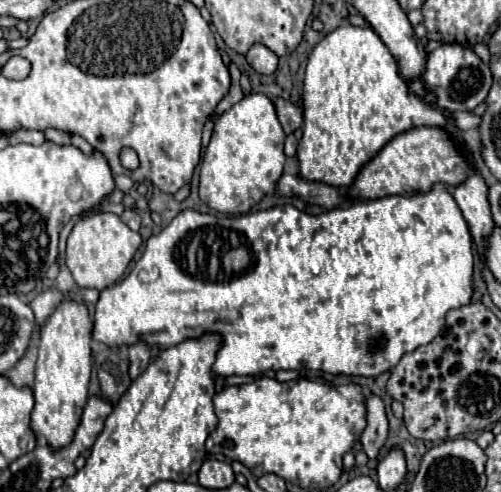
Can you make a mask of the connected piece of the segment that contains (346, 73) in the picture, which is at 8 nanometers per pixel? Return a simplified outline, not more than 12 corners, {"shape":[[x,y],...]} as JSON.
{"shape":[[371,28],[309,54],[299,176],[349,188],[397,134],[481,116],[409,96]]}

